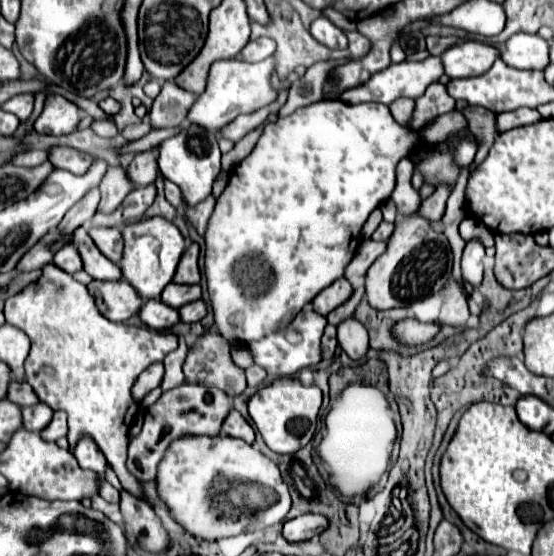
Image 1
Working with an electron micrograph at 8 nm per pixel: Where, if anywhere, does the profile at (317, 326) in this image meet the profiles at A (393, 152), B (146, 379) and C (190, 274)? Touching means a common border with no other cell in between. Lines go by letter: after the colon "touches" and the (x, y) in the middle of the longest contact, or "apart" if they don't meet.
A: touches (279, 328)
B: apart
C: apart

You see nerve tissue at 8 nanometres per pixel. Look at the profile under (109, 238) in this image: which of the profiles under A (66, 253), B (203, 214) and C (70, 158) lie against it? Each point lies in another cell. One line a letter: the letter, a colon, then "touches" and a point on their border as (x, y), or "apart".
A: apart
B: apart
C: apart

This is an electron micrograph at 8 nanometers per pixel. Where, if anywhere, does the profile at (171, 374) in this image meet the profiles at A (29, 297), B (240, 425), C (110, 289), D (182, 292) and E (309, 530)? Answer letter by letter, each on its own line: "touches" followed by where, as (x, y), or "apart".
A: touches (173, 350)
B: apart
C: apart
D: apart
E: apart

